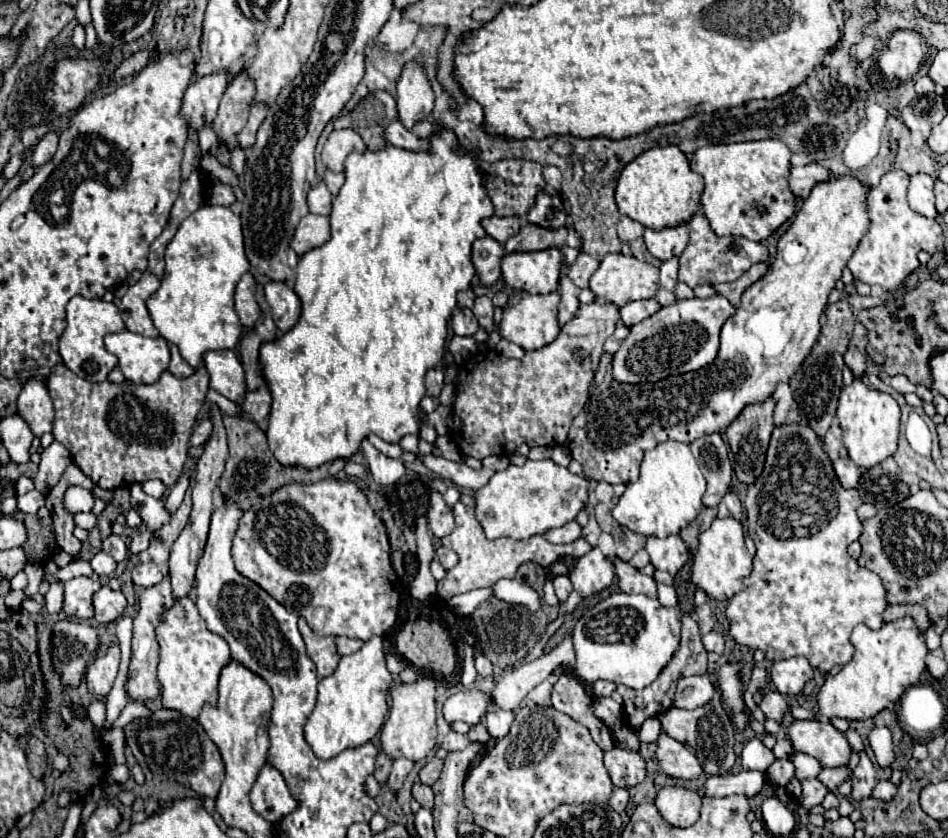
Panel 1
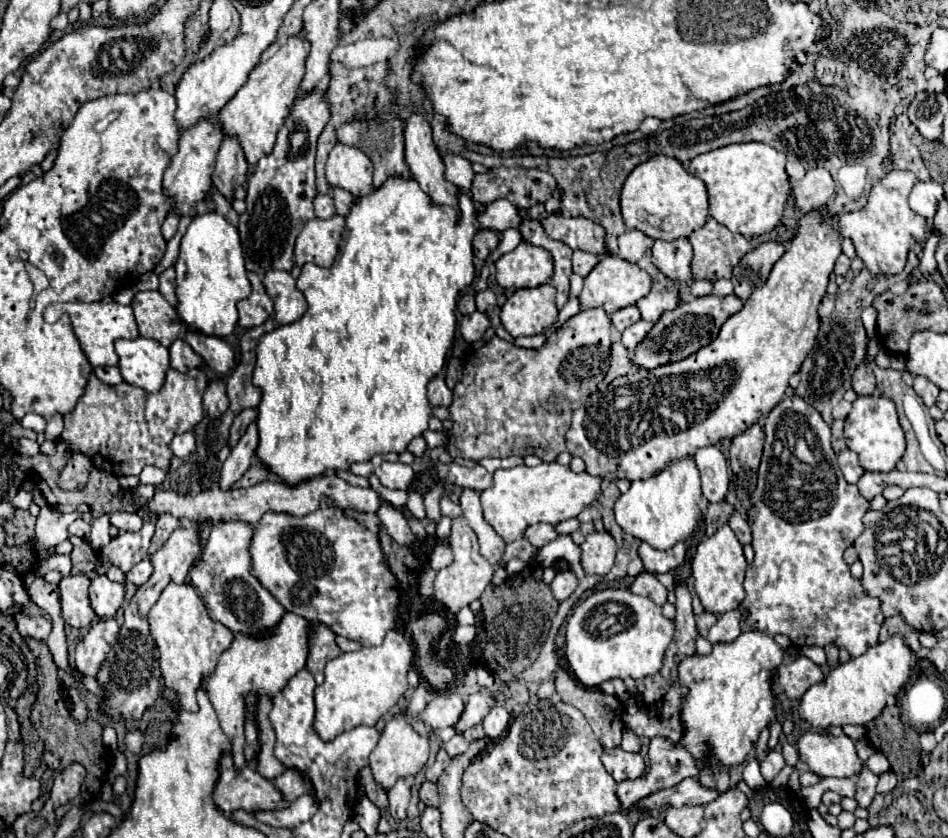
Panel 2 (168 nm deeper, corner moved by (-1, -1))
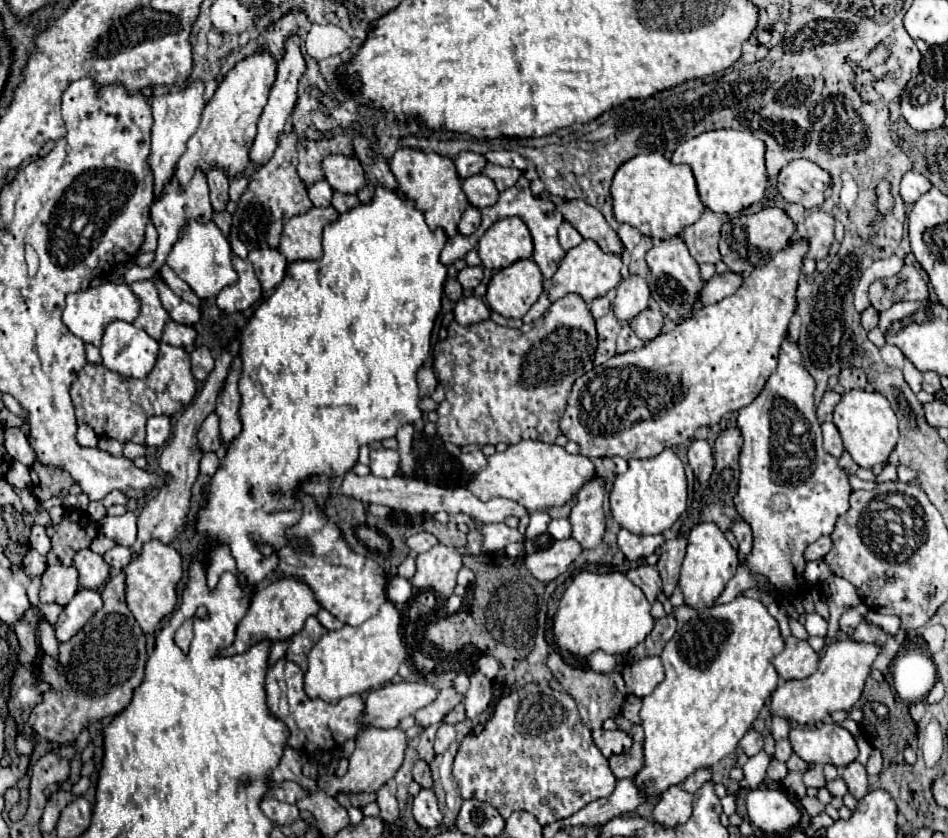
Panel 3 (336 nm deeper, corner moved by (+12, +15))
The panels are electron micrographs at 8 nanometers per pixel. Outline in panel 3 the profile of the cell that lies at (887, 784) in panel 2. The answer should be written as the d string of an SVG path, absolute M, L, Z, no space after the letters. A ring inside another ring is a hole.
M872 750L870 760L866 764L866 774L868 776L878 776L880 772L882 772L882 756L880 756L880 750Z

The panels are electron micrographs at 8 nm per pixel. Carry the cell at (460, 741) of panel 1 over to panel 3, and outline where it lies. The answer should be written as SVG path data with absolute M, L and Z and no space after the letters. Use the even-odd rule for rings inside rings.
M442 722L440 728L438 728L438 732L436 732L436 740L434 740L434 750L436 750L436 754L444 752L444 750L454 742L454 738L456 738L454 726Z

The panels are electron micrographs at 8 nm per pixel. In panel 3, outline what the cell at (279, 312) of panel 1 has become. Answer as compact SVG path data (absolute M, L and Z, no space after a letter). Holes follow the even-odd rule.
M272 248L254 250L250 252L248 262L254 266L264 292L272 292L284 280L286 258L278 250L272 250Z

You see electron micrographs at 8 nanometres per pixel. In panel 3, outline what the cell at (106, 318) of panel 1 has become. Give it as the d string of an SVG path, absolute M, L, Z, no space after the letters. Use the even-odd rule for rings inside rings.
M104 282L100 286L88 288L84 292L74 292L66 296L66 308L62 314L62 320L66 324L66 328L76 334L84 344L94 344L100 346L102 340L102 332L104 328L114 322L114 320L124 320L124 322L134 322L134 318L138 316L138 298L130 292L130 288L126 284L112 284L112 282Z

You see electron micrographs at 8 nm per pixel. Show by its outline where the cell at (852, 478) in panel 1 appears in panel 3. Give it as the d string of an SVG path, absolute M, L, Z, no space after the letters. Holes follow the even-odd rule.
M832 422L822 424L823 447L835 458L840 458L844 451L844 446L838 428Z

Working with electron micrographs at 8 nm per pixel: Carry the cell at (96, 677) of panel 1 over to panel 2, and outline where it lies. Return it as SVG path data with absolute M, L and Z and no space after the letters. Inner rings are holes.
M115 618L99 620L97 624L93 624L75 648L75 668L81 674L95 676L99 664L105 660L107 652L111 650L111 644L115 642L117 634L119 634L119 624Z

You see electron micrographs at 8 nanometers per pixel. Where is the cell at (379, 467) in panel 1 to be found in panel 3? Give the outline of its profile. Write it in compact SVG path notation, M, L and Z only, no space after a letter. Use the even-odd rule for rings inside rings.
M370 450L370 470L374 476L392 478L400 466L398 450Z

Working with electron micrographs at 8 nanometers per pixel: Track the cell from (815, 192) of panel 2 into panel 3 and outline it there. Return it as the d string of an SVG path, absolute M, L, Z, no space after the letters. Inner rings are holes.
M806 158L792 160L778 174L778 192L784 200L802 204L804 208L820 206L830 184L830 174Z

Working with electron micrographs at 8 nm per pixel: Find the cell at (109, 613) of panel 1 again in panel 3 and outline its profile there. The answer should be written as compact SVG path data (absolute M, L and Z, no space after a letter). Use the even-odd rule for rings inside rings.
M80 550L74 556L74 568L80 574L80 588L90 590L98 590L108 580L110 572L110 566L104 562L104 558L92 550Z

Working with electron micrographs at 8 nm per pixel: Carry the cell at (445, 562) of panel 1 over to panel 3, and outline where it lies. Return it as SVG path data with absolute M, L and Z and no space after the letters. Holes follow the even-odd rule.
M420 532L420 534L416 534L416 536L410 536L410 538L406 540L406 544L410 546L410 550L412 550L414 554L420 554L420 552L426 552L426 550L430 550L432 546L436 546L438 540L436 540L436 536L432 536L432 534L428 534L428 532Z

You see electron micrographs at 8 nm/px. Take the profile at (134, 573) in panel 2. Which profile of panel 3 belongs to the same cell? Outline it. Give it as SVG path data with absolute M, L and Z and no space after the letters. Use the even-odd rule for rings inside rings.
M114 546L112 550L108 550L106 554L104 554L104 560L112 566L112 568L116 568L116 570L122 570L122 568L126 568L126 564L130 564L130 560L132 560L132 548L126 548L126 546Z

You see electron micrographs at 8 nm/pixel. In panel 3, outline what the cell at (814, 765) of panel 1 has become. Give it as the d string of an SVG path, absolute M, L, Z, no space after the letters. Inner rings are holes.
M760 750L756 756L752 756L746 764L744 764L744 780L740 780L740 786L744 788L756 788L764 778L766 778L766 770L770 766L774 758L768 756L764 750Z

